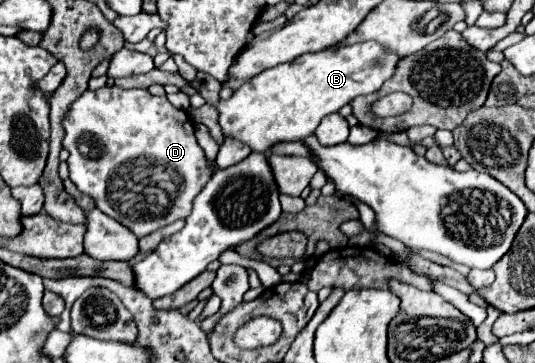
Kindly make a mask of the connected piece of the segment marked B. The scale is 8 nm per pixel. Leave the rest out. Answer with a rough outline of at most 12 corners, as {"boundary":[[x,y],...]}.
{"boundary":[[376,42],[264,70],[220,100],[222,132],[268,152],[394,74]]}

